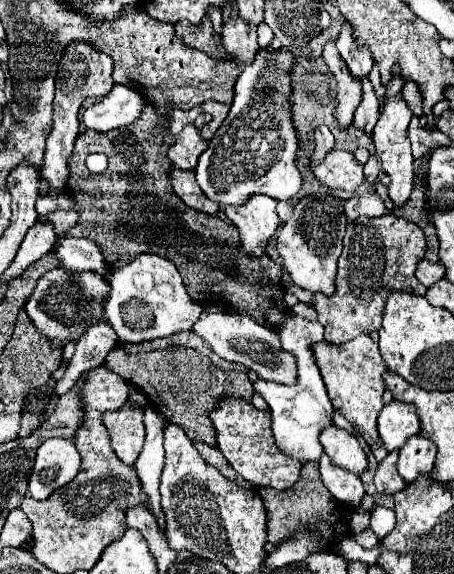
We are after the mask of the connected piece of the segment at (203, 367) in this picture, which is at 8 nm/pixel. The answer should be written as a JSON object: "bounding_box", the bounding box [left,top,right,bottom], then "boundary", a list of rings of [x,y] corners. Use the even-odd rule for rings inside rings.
{"bounding_box":[104,346,252,446],"boundary":[[[168,346],[164,350],[126,354],[120,348],[114,348],[104,362],[106,368],[114,370],[126,382],[142,388],[146,392],[148,404],[160,412],[168,422],[178,424],[192,442],[204,442],[208,446],[216,444],[216,430],[212,426],[210,414],[228,398],[242,398],[252,402],[252,382],[246,372],[224,372],[212,364],[210,358],[204,358],[192,348]]]}

